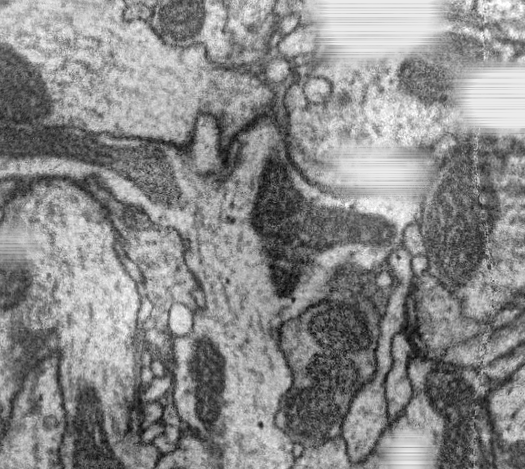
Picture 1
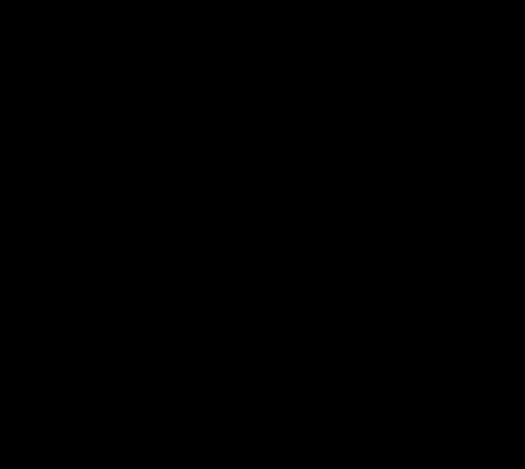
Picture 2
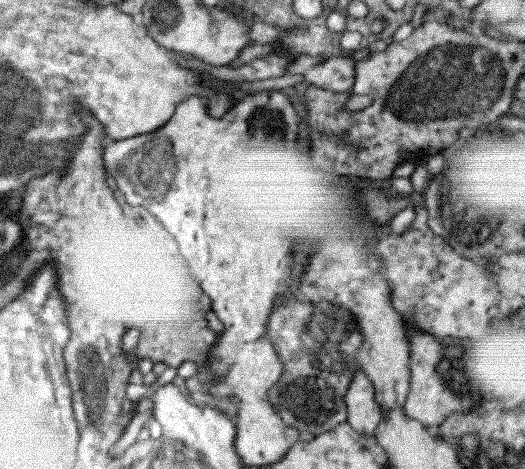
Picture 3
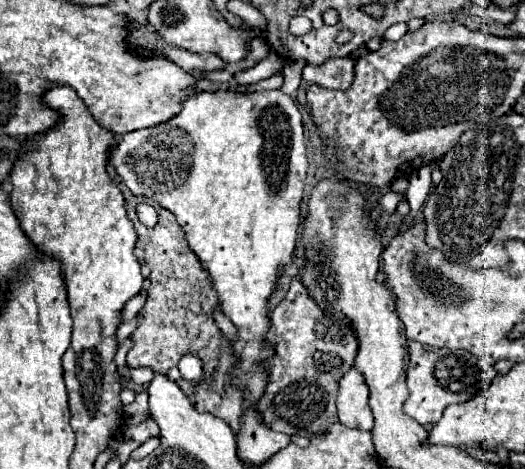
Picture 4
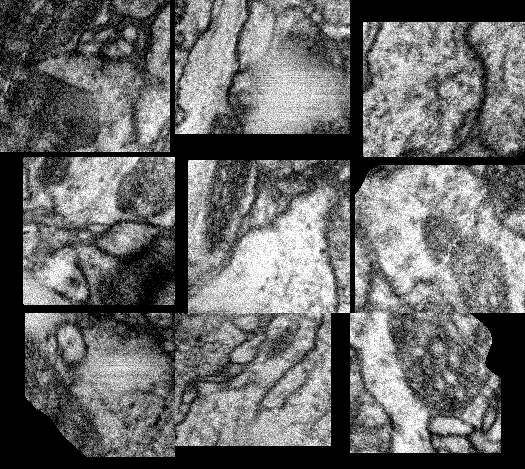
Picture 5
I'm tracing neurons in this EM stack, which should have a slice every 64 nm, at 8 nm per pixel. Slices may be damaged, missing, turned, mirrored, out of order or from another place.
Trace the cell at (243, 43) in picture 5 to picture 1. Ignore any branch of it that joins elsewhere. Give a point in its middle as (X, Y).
(368, 415)

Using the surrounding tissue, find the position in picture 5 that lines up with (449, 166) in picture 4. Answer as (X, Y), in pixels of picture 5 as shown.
(71, 40)

